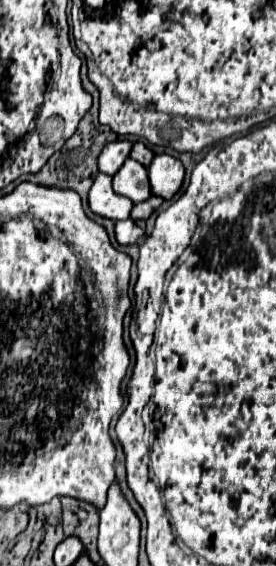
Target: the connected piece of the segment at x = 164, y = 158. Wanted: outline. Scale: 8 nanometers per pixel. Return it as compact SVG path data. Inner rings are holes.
M162 153L162 155L156 155L154 161L148 165L148 177L150 177L152 193L164 199L170 199L182 187L184 165L180 159L168 153Z

